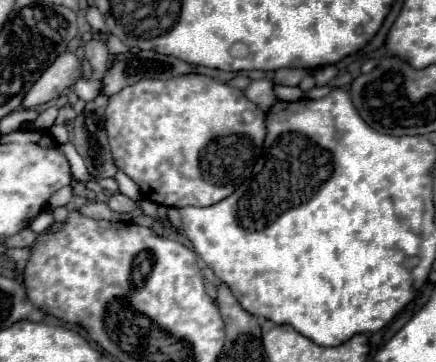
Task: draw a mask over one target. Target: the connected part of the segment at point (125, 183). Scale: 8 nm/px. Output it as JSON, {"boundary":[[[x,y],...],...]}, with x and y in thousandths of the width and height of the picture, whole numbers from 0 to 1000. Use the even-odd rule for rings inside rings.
{"boundary":[[[275,472],[275,483],[266,483],[266,506],[275,511],[275,533],[280,533],[280,539],[289,539],[289,544],[298,544],[298,550],[307,550],[307,555],[321,555],[321,550],[326,550],[312,506],[307,506],[294,483],[284,483],[280,472]]]}

